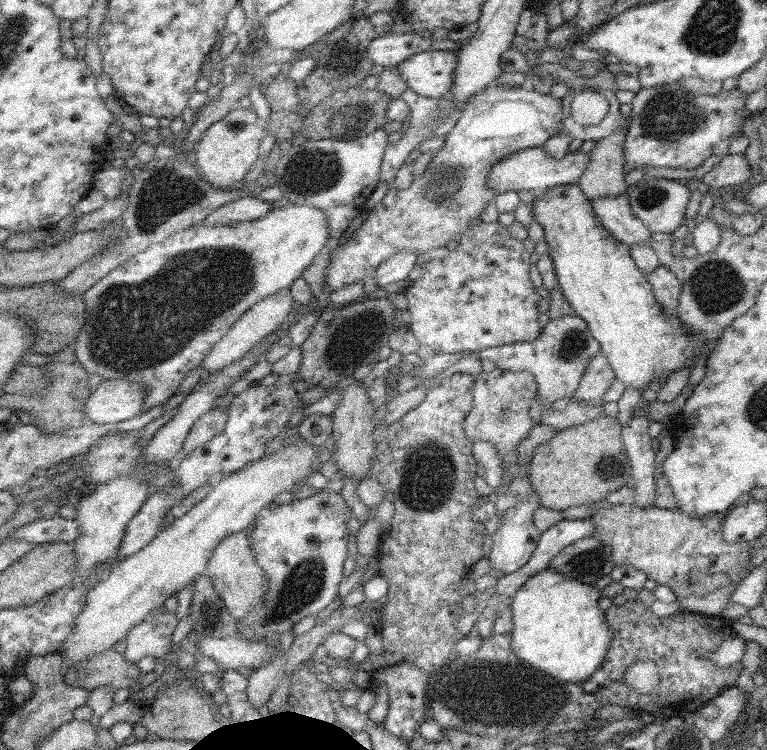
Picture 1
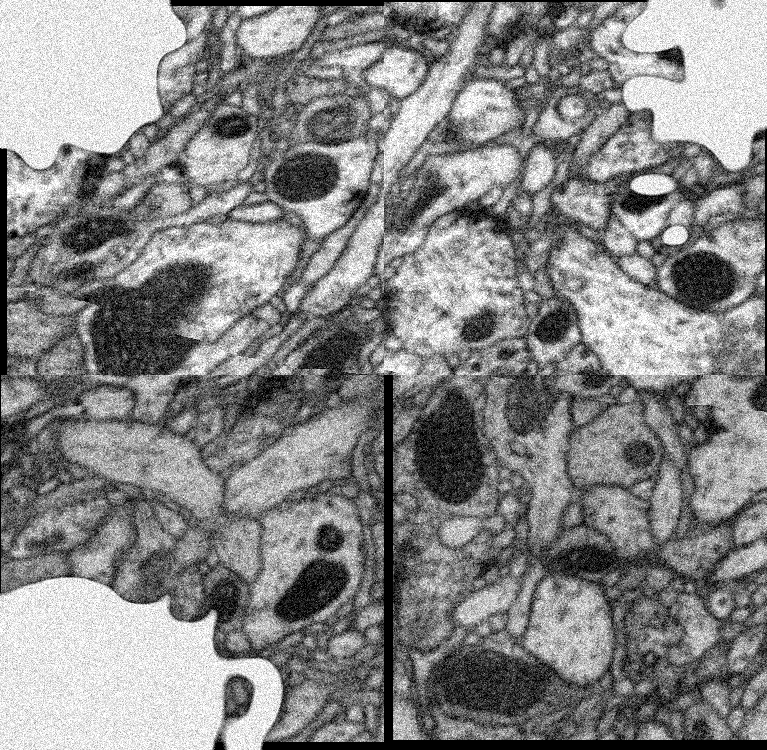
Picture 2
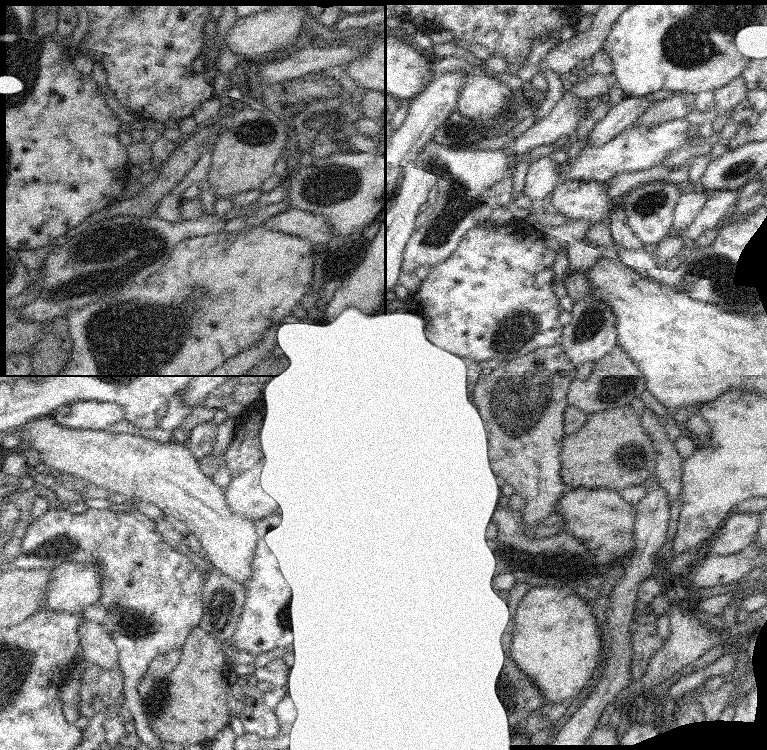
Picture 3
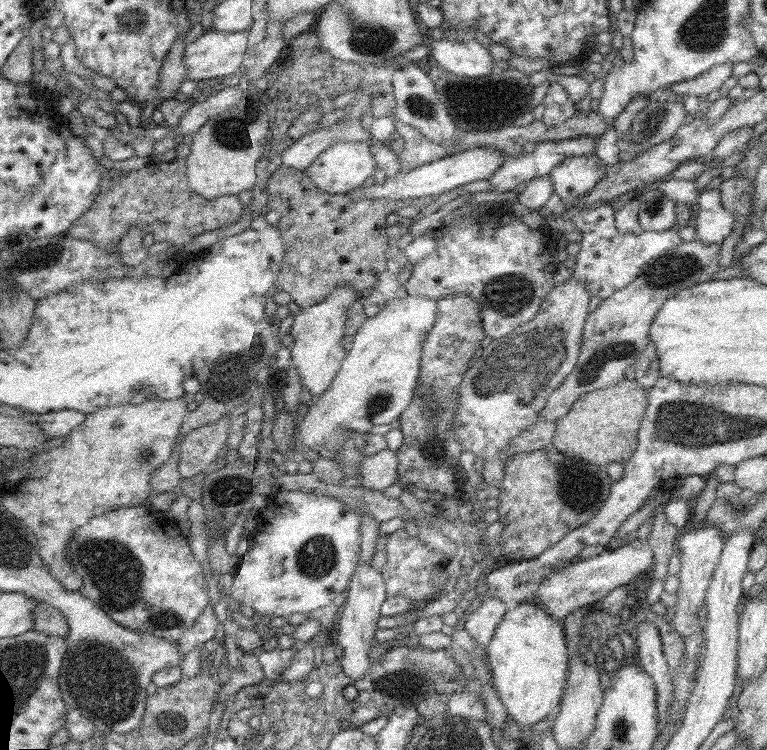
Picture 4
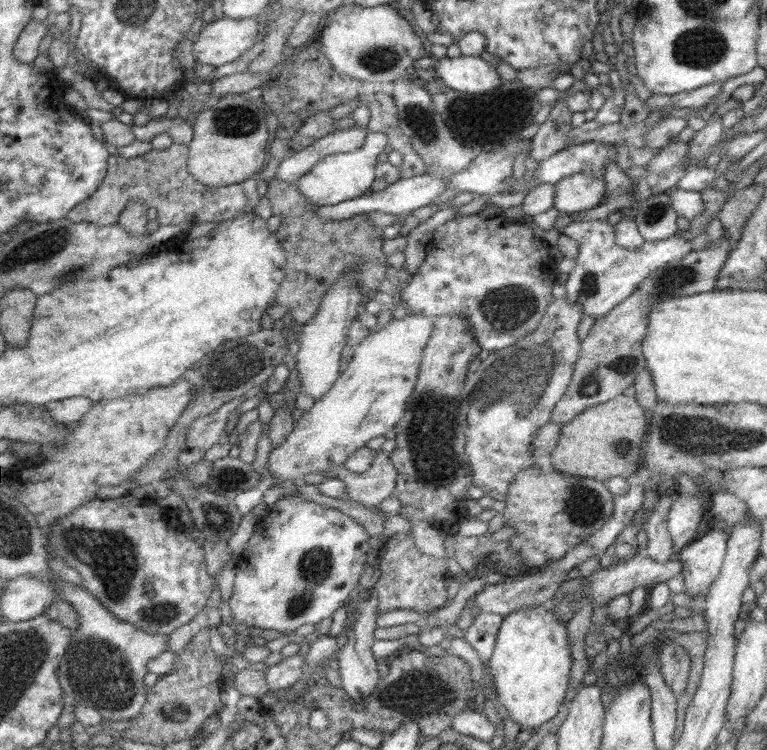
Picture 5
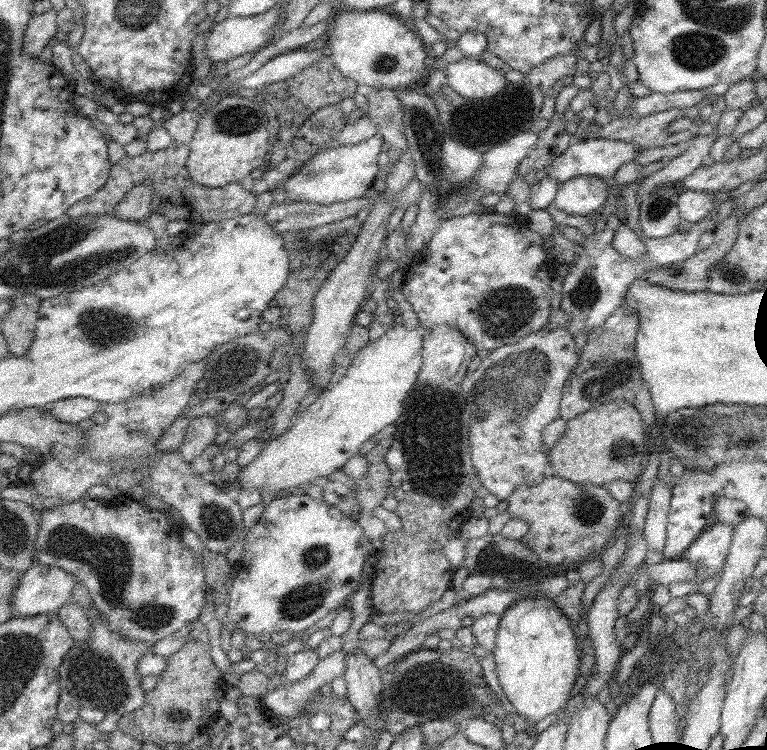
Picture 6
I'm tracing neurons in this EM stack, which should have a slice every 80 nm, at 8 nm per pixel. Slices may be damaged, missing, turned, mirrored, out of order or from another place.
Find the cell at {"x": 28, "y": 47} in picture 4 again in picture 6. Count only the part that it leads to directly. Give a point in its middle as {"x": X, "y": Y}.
{"x": 43, "y": 29}

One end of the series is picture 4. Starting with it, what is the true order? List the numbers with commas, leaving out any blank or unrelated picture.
4, 5, 6, 3, 2, 1

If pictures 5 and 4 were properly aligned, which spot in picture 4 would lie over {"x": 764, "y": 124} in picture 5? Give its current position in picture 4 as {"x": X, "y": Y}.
{"x": 765, "y": 112}

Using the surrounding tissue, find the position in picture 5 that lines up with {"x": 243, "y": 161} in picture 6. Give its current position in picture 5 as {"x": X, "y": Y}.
{"x": 243, "y": 161}

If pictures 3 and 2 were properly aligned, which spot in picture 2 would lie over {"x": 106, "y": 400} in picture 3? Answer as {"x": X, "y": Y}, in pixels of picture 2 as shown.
{"x": 111, "y": 389}

